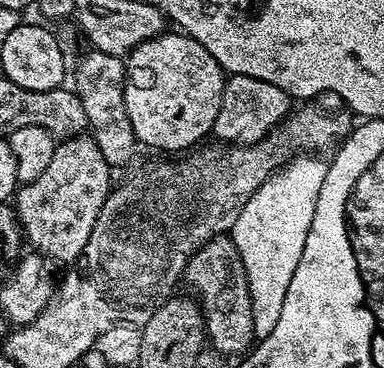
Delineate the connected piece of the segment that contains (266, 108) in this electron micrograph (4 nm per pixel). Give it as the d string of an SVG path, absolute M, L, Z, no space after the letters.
M230 74L225 79L223 100L219 104L219 116L215 116L212 137L221 144L249 146L265 137L274 126L281 125L290 113L291 99L283 88L275 88L275 84L251 76Z

